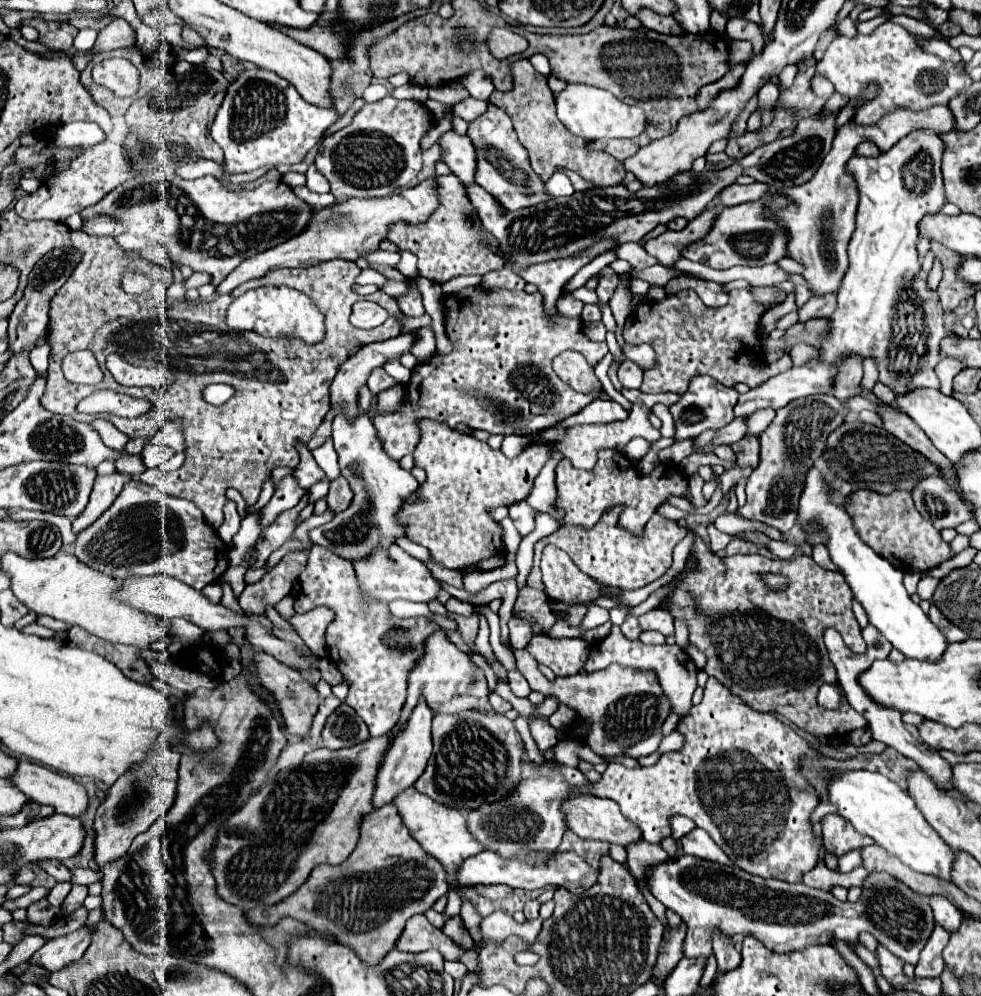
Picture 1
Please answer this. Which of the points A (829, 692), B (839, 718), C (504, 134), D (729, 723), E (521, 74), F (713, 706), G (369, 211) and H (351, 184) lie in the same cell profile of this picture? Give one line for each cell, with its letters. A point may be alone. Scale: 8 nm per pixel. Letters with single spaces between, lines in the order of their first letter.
A
B
C
D F
E
G
H

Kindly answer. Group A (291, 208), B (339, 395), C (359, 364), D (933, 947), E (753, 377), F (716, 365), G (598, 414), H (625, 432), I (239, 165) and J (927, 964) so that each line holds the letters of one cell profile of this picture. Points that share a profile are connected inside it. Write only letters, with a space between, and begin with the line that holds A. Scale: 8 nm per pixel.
A
B C
D J
E F
G
H
I

